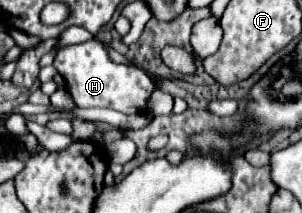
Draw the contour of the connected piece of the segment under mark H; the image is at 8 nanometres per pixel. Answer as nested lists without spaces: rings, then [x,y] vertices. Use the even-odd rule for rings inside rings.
[[[95,38],[63,47],[57,53],[53,67],[65,77],[65,87],[77,107],[109,107],[123,111],[125,115],[143,113],[147,109],[147,99],[155,89],[149,75],[145,75],[141,69],[111,61],[103,44]]]

